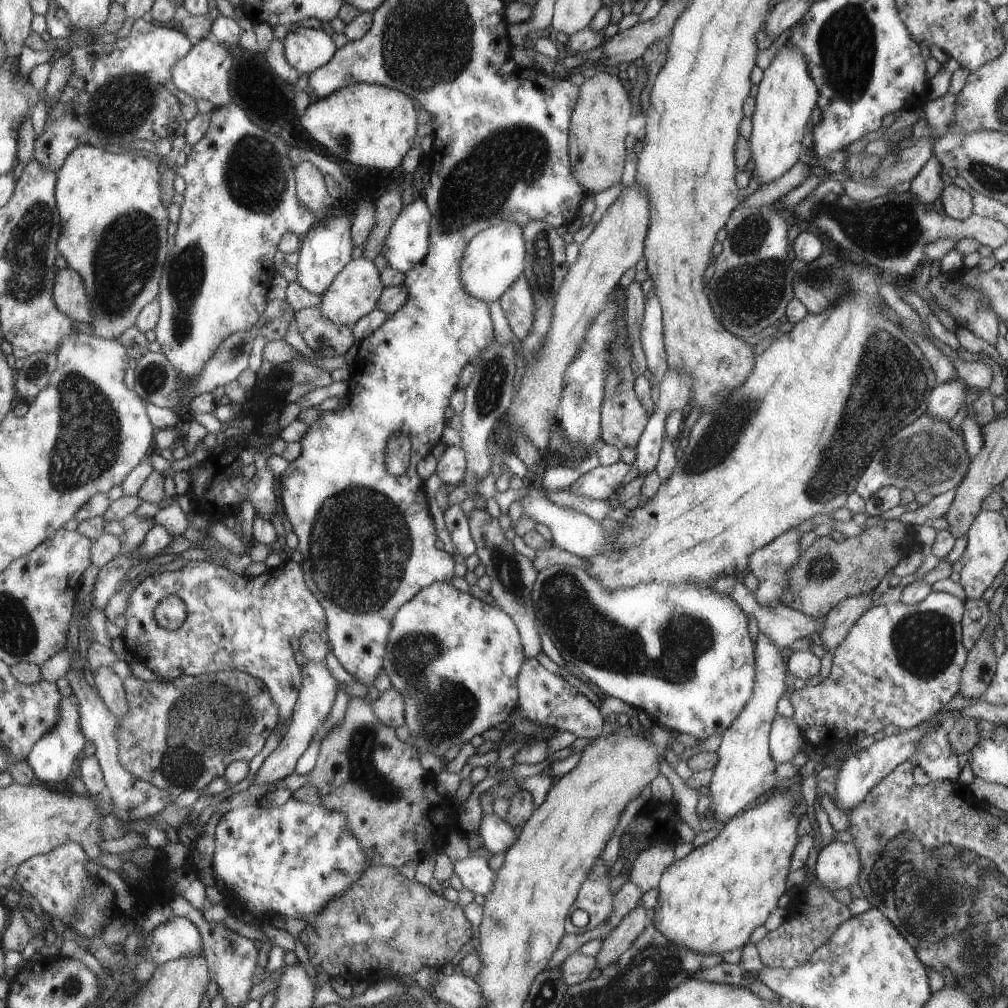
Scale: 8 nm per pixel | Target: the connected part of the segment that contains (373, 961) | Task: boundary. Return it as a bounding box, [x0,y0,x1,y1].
[300,865,472,984]

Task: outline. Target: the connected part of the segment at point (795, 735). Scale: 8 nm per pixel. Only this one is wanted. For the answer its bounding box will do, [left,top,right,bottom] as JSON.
[771,716,802,764]

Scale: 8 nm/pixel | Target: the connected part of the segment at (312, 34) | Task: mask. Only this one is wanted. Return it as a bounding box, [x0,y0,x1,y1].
[283,27,336,74]

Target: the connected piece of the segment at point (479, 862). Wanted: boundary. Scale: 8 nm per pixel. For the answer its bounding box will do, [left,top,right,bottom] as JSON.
[454,853,496,896]

